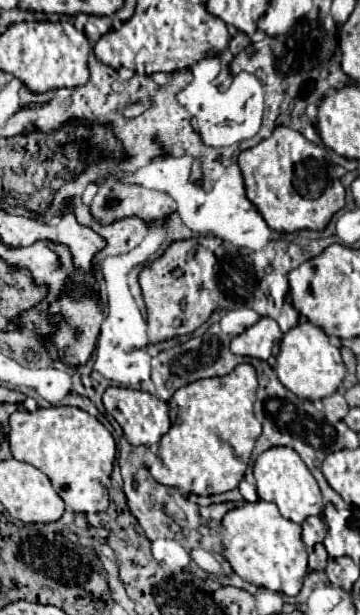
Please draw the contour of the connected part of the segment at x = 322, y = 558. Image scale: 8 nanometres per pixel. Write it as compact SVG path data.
M323 543L316 544L308 558L309 571L324 570L327 565L328 559L329 556Z

